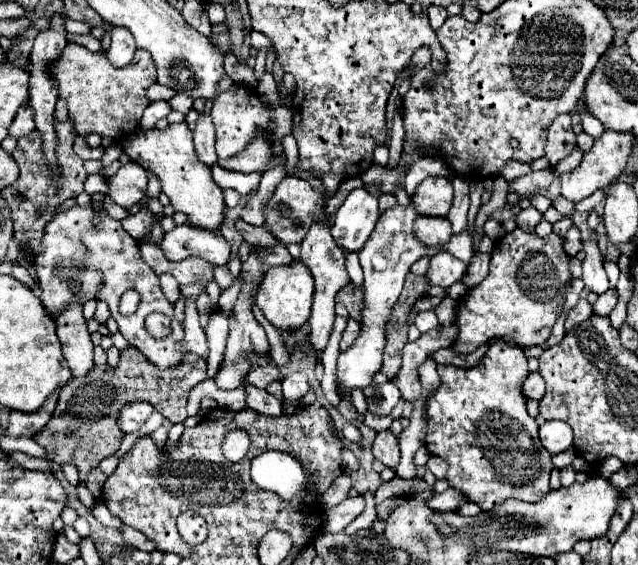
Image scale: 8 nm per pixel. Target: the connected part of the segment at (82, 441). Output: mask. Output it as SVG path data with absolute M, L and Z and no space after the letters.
M129 345L121 351L117 367L95 365L85 377L75 377L61 387L59 405L35 441L47 449L47 459L51 459L55 465L75 465L79 469L79 479L85 481L101 459L113 455L119 449L119 443L125 437L125 433L119 429L121 407L135 401L149 401L171 423L183 423L187 417L187 393L205 377L207 363L203 357L197 357L193 363L183 361L169 371L157 373L157 369L133 345Z

